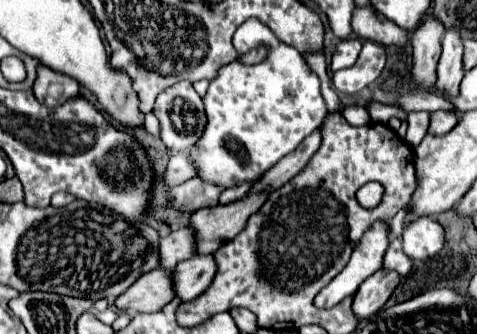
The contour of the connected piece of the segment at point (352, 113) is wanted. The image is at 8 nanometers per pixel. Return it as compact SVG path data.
M344 106L342 116L352 124L352 126L366 126L370 122L370 116L366 108L362 106Z

